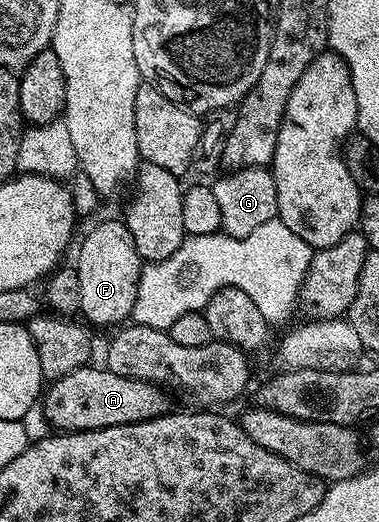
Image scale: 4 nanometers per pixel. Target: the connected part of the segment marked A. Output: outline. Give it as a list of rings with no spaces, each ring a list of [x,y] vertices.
[[[89,364],[75,369],[45,389],[42,406],[44,402],[44,416],[53,425],[53,429],[63,433],[97,430],[100,427],[145,422],[169,411],[165,389],[157,383],[118,376],[107,368],[95,366]]]

